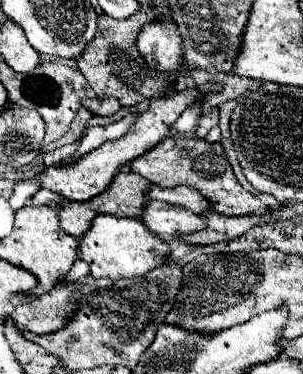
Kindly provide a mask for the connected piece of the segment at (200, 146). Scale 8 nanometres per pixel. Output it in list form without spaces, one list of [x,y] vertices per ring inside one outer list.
[[[168,137],[156,147],[152,147],[152,151],[140,155],[140,159],[122,165],[120,171],[138,173],[158,187],[178,187],[178,185],[194,187],[198,193],[202,193],[202,197],[210,203],[210,207],[222,215],[250,215],[268,211],[268,207],[262,205],[262,201],[256,195],[248,193],[238,183],[220,143],[208,143],[196,137],[194,139]]]

